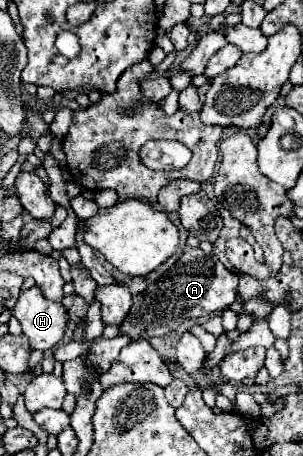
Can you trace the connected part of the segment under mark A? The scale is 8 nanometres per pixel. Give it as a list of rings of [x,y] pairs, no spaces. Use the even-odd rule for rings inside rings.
[[[186,247],[184,249],[184,255],[174,263],[174,267],[170,267],[164,273],[164,277],[160,277],[158,281],[154,281],[152,285],[148,285],[146,291],[134,295],[134,305],[128,311],[128,315],[124,317],[124,321],[120,323],[118,329],[120,329],[120,335],[128,335],[130,339],[152,339],[152,337],[160,337],[160,335],[166,335],[166,333],[178,329],[178,325],[182,325],[186,319],[210,315],[214,311],[222,311],[230,303],[234,303],[236,299],[238,299],[238,275],[232,273],[230,269],[226,269],[218,261],[218,257],[214,253],[206,255],[198,247]]]

